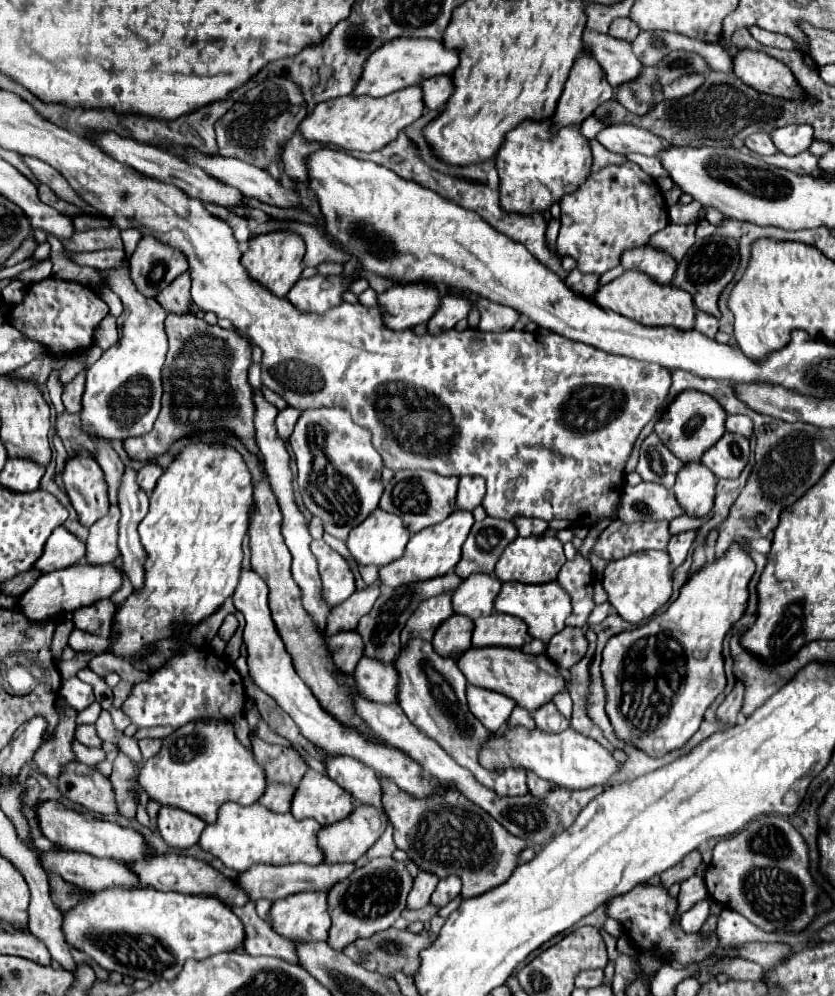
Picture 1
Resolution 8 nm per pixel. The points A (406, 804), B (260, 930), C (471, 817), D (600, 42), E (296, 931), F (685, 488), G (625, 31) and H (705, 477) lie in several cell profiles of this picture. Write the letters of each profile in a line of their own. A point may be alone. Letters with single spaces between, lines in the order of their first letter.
A C
B
D
E
F H
G

